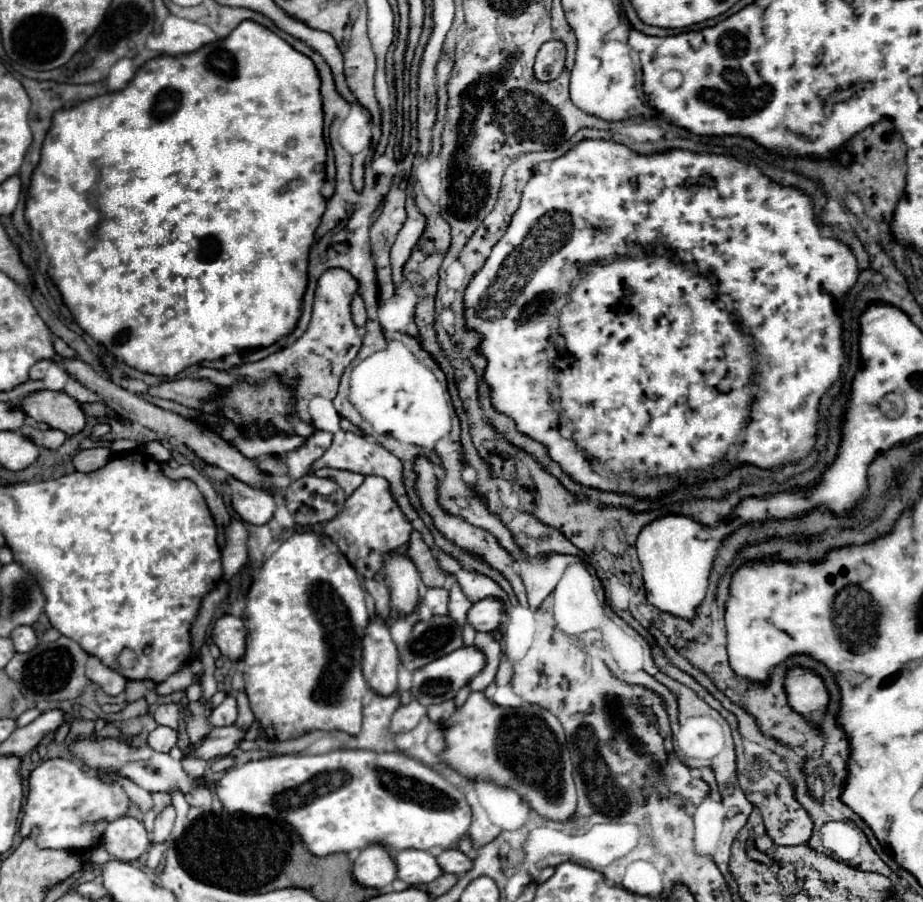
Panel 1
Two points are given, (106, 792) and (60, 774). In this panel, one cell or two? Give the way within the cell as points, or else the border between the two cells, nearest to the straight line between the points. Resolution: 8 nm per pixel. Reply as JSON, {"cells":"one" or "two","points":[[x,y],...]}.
{"cells":"one","points":[[63,786]]}

